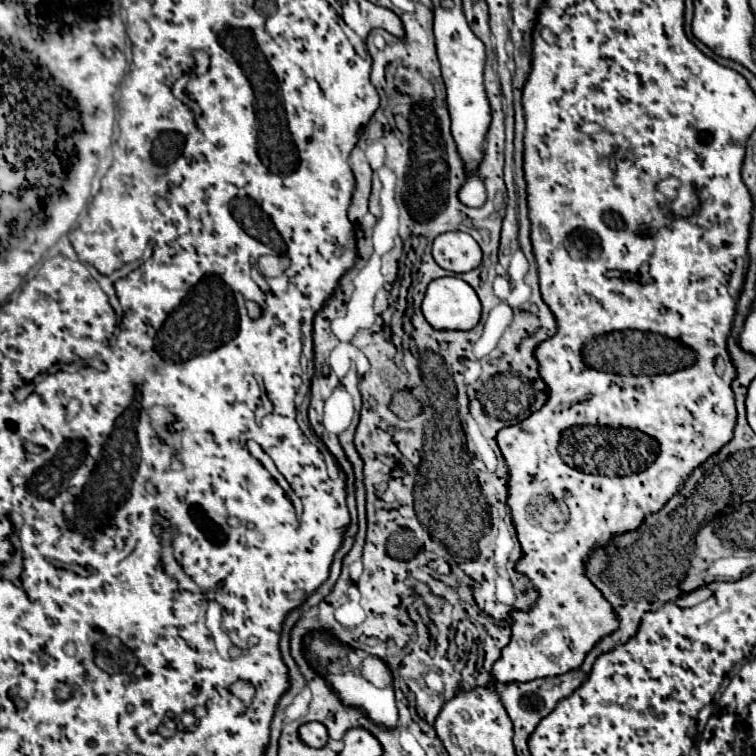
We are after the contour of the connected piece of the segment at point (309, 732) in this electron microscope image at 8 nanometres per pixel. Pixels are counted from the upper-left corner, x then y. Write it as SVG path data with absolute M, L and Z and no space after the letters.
M305 722L297 730L299 740L311 748L323 748L327 744L327 728L321 722Z

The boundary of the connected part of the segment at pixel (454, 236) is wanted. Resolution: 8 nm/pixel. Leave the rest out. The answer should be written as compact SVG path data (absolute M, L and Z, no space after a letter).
M445 232L433 242L435 262L451 272L469 272L481 264L481 248L467 232Z

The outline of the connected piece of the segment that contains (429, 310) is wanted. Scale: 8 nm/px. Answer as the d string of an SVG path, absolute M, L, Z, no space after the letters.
M442 277L429 284L423 314L433 328L471 330L481 318L475 290L459 277Z

